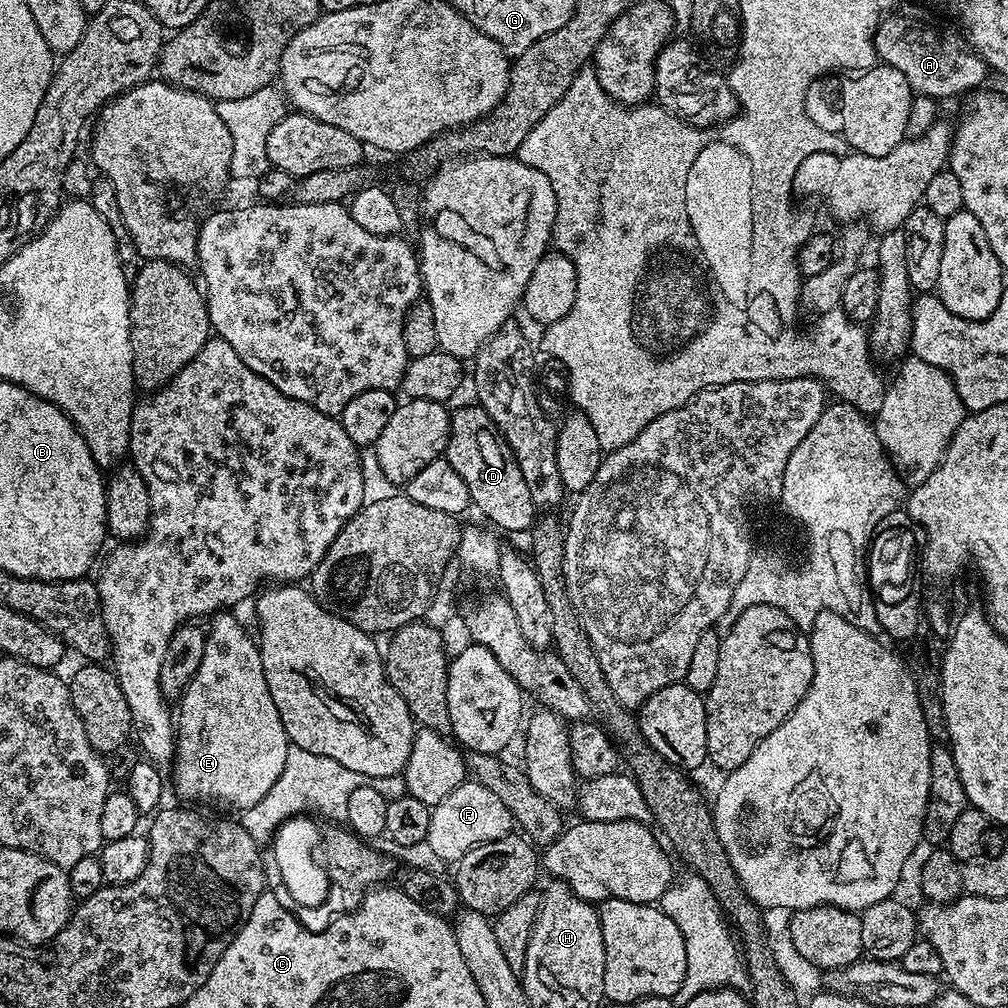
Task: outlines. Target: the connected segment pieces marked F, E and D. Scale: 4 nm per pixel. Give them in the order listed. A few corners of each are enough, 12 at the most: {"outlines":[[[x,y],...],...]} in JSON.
{"outlines":[[[465,782],[432,808],[445,862],[513,831],[498,794]],[[232,610],[178,701],[176,792],[253,808],[290,741]],[[484,408],[451,413],[446,458],[504,532],[538,509]]]}

